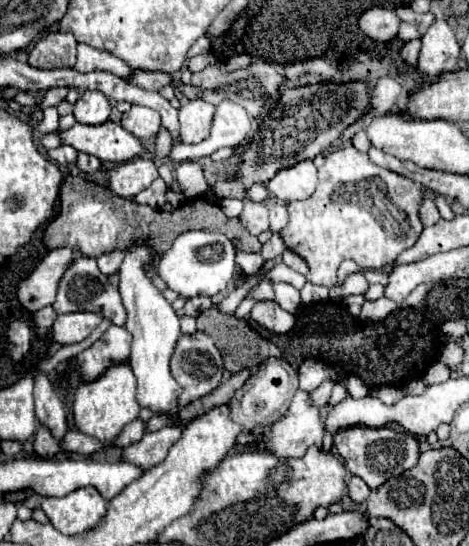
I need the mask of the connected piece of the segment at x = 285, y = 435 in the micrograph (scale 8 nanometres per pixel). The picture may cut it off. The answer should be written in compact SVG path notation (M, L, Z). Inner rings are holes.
M297 390L287 414L271 424L257 426L253 432L267 434L267 450L279 458L301 458L309 446L323 446L323 422L319 410L309 404L309 394Z

